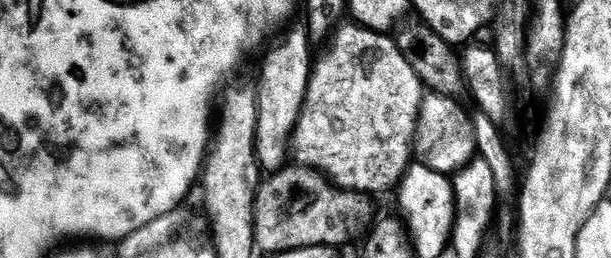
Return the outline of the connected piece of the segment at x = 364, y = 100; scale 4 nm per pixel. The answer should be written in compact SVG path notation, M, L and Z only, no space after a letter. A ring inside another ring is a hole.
M353 22L346 23L345 26L349 29L349 32L345 32L342 27L338 27L335 32L336 35L340 36L341 40L337 39L335 35L332 37L332 40L337 44L337 48L331 44L328 45L328 49L333 51L333 56L325 52L323 58L320 59L321 61L318 64L316 61L315 67L312 69L309 78L309 89L305 95L305 105L301 108L301 113L305 115L305 120L299 118L297 123L301 127L301 158L297 164L306 168L315 168L325 173L337 187L347 188L350 192L374 194L373 192L385 192L388 188L396 189L406 172L409 171L409 165L415 156L417 119L421 113L423 85L415 74L415 70L411 70L407 58L403 58L403 54L397 49L397 41L392 35L373 32L369 28L362 28L359 32L353 32L357 26Z

